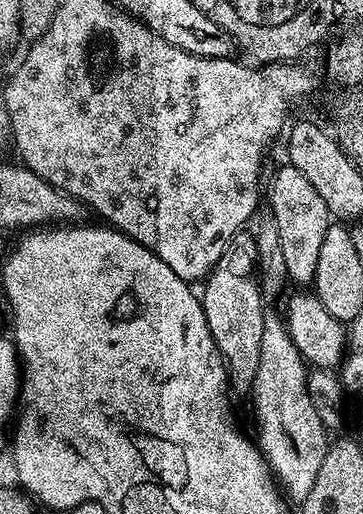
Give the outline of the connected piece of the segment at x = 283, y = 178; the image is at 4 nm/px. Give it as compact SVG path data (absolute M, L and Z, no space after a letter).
M284 165L271 181L269 210L277 221L277 237L281 237L281 257L285 257L288 280L292 284L314 284L321 241L325 241L327 228L333 222L331 210L325 201L321 201L321 193L309 185L305 173L293 166Z

